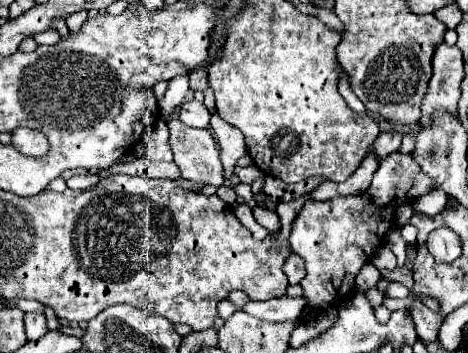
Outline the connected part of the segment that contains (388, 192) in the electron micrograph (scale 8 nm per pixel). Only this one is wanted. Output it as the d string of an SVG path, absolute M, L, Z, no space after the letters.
M393 152L379 162L367 192L359 196L337 196L325 202L307 200L297 214L289 236L291 250L305 260L307 276L303 278L301 288L307 308L319 310L321 306L339 306L343 298L347 300L355 288L355 276L361 266L371 262L385 244L387 232L395 224L397 208L431 190L435 190L435 180L423 174L413 154Z

